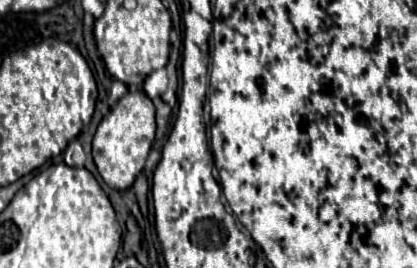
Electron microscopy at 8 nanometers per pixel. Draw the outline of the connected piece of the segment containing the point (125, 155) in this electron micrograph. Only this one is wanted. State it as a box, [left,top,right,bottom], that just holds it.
[92,91,156,189]

